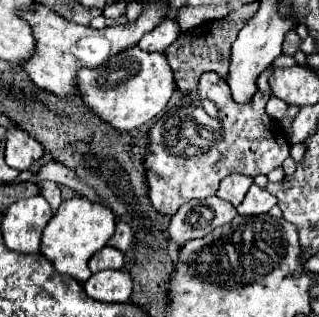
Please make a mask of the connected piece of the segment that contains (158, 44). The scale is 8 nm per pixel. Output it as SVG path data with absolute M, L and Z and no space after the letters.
M167 19L161 25L157 25L153 31L145 33L137 45L149 53L153 53L153 51L163 53L175 39L177 39L177 23Z

